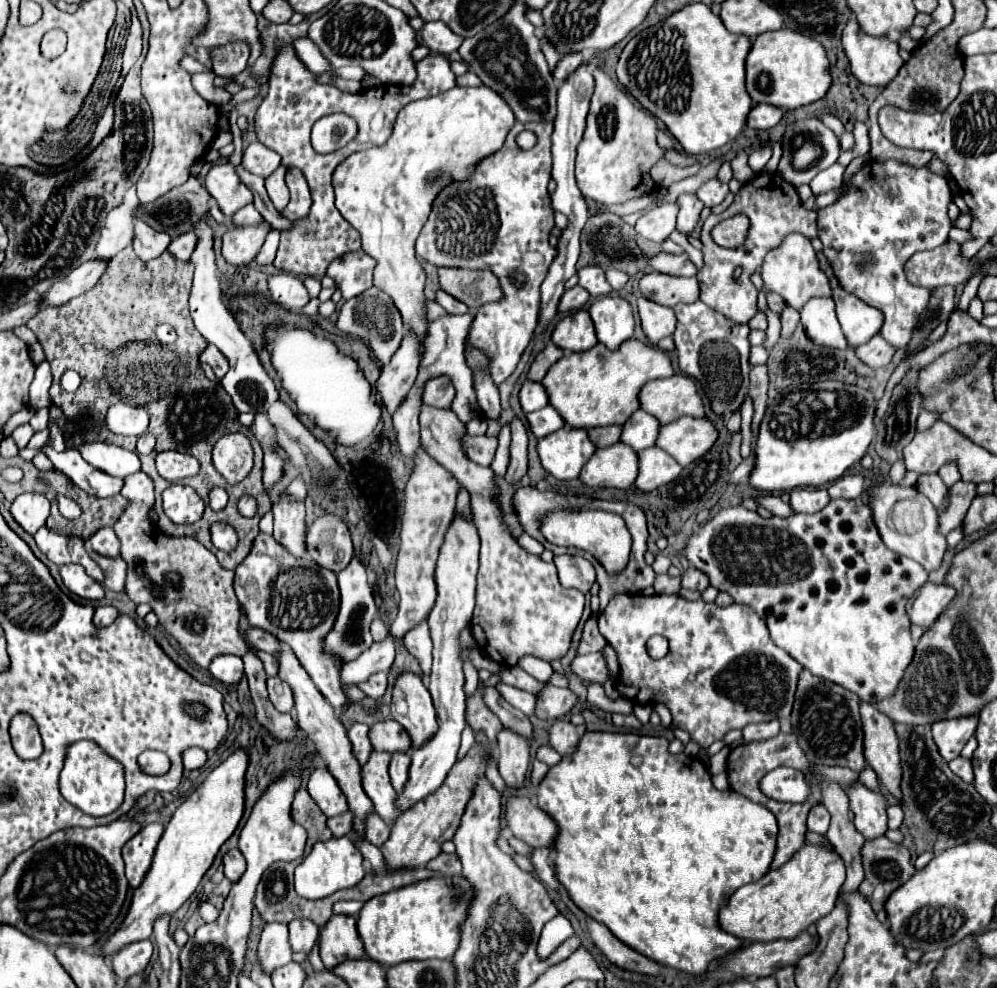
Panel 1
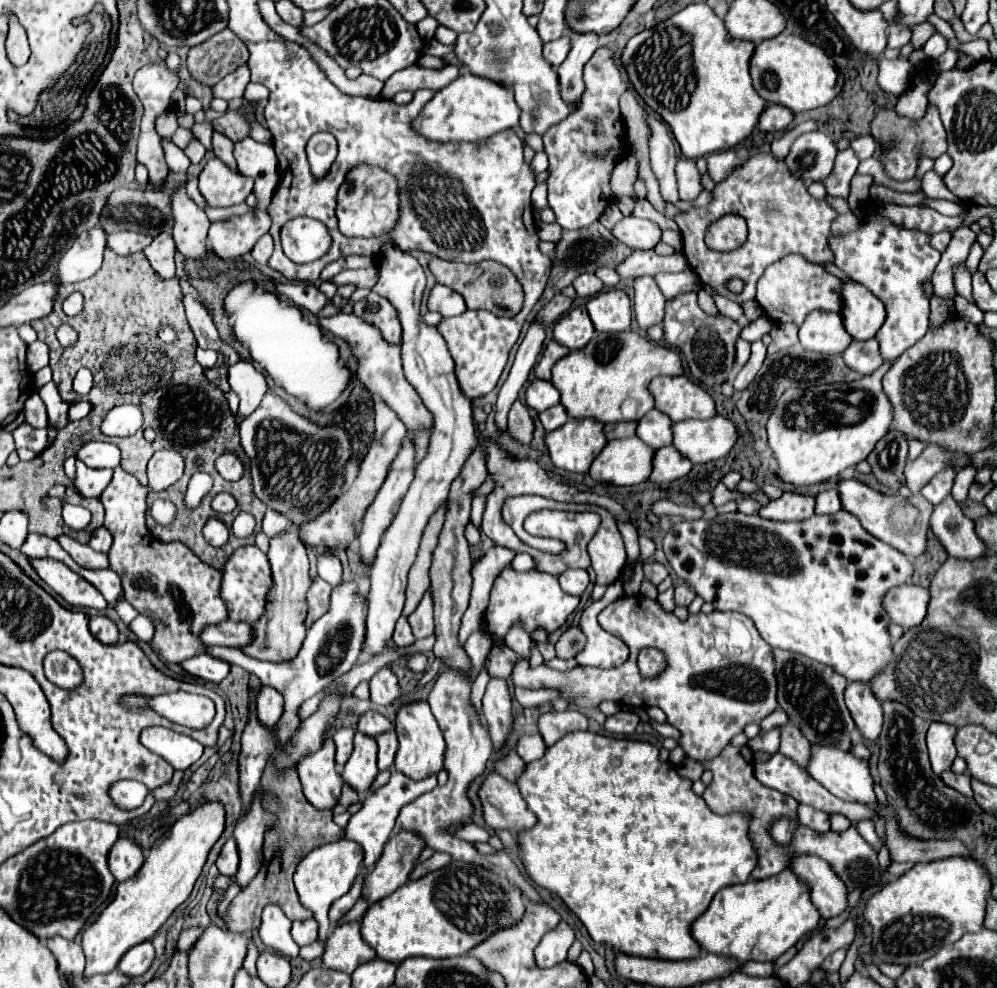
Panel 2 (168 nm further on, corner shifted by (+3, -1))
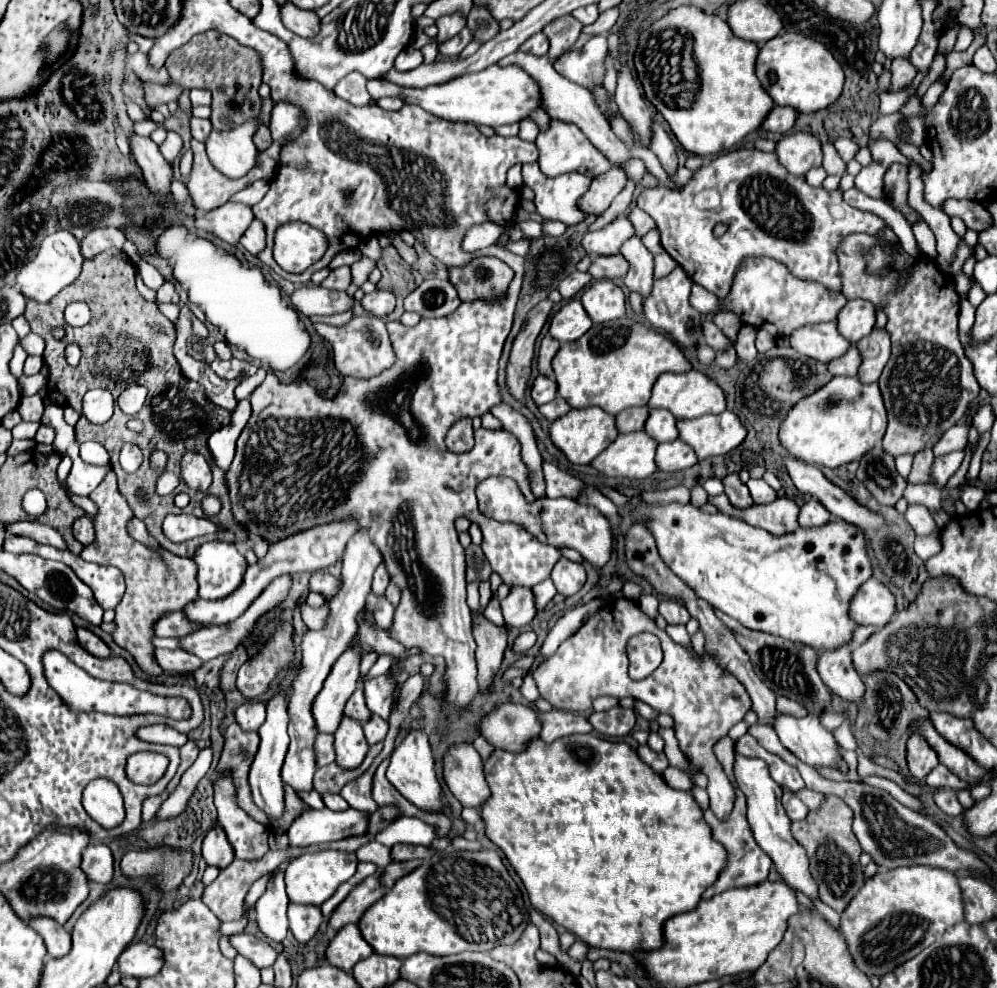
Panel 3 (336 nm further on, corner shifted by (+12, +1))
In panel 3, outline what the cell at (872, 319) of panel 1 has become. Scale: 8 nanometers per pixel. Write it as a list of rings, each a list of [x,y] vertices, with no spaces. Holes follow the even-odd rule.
[[[848,300],[846,306],[838,312],[838,330],[850,340],[858,342],[872,332],[876,322],[876,306],[866,300]]]

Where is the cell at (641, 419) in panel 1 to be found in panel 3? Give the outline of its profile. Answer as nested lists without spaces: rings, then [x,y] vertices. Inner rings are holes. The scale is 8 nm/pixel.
[[[650,410],[650,418],[646,420],[644,432],[656,442],[670,442],[678,438],[676,418],[668,410]]]

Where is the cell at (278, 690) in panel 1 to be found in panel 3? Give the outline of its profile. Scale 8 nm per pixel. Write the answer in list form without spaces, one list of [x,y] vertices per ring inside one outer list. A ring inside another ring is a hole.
[[[248,700],[236,710],[236,722],[242,730],[256,732],[266,720],[266,704],[260,700]]]

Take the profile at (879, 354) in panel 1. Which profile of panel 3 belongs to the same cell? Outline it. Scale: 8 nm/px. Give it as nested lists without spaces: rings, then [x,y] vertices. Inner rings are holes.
[[[852,344],[846,356],[836,358],[834,362],[828,364],[828,370],[832,376],[856,376],[860,364],[862,364],[862,360],[860,360],[858,348],[856,348],[856,344]]]

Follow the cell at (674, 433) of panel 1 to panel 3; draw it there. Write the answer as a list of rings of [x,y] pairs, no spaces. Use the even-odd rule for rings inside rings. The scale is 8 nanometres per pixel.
[[[724,410],[718,416],[700,416],[696,420],[678,420],[678,438],[686,442],[700,460],[734,450],[744,438],[746,428],[738,416]]]

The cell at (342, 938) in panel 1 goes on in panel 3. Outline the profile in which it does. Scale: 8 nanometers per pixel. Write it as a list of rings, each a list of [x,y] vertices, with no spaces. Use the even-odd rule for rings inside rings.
[[[346,924],[336,932],[336,936],[330,940],[326,948],[326,960],[342,968],[344,972],[352,972],[354,964],[368,958],[374,950],[364,942],[360,930],[356,924]]]

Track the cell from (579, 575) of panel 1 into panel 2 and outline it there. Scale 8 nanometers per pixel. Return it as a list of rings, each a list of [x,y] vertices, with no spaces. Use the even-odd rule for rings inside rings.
[[[581,568],[577,570],[565,570],[561,576],[559,576],[559,584],[561,588],[571,594],[571,596],[581,596],[589,584],[589,574]]]

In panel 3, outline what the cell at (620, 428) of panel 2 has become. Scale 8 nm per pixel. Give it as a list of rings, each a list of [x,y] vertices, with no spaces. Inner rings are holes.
[[[642,406],[642,408],[628,408],[628,410],[624,410],[624,412],[620,412],[620,414],[616,416],[618,432],[620,432],[620,434],[626,434],[626,432],[642,430],[646,418],[648,418],[648,406]]]

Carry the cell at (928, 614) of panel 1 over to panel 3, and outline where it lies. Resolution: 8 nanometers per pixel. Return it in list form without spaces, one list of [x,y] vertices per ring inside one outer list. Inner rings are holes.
[[[878,578],[864,582],[850,604],[850,616],[856,620],[856,624],[872,624],[882,628],[894,618],[894,614],[896,596]]]

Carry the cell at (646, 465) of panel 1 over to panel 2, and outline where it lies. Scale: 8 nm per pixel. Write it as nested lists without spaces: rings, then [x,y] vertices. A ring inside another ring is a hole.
[[[665,446],[655,452],[651,480],[653,482],[673,482],[677,478],[687,476],[691,468],[693,468],[691,460],[685,458],[679,450],[675,450],[675,446]]]

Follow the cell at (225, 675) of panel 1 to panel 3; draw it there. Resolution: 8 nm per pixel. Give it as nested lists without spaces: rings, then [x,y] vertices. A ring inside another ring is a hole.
[[[156,650],[156,662],[160,662],[164,672],[178,672],[178,674],[194,674],[202,660],[194,658],[194,654],[186,654],[186,650]]]

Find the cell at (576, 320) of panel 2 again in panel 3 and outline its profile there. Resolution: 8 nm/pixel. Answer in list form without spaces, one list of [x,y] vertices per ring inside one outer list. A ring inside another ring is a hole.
[[[572,300],[562,306],[550,320],[550,336],[558,342],[574,342],[590,330],[592,322],[582,308],[580,300]]]

